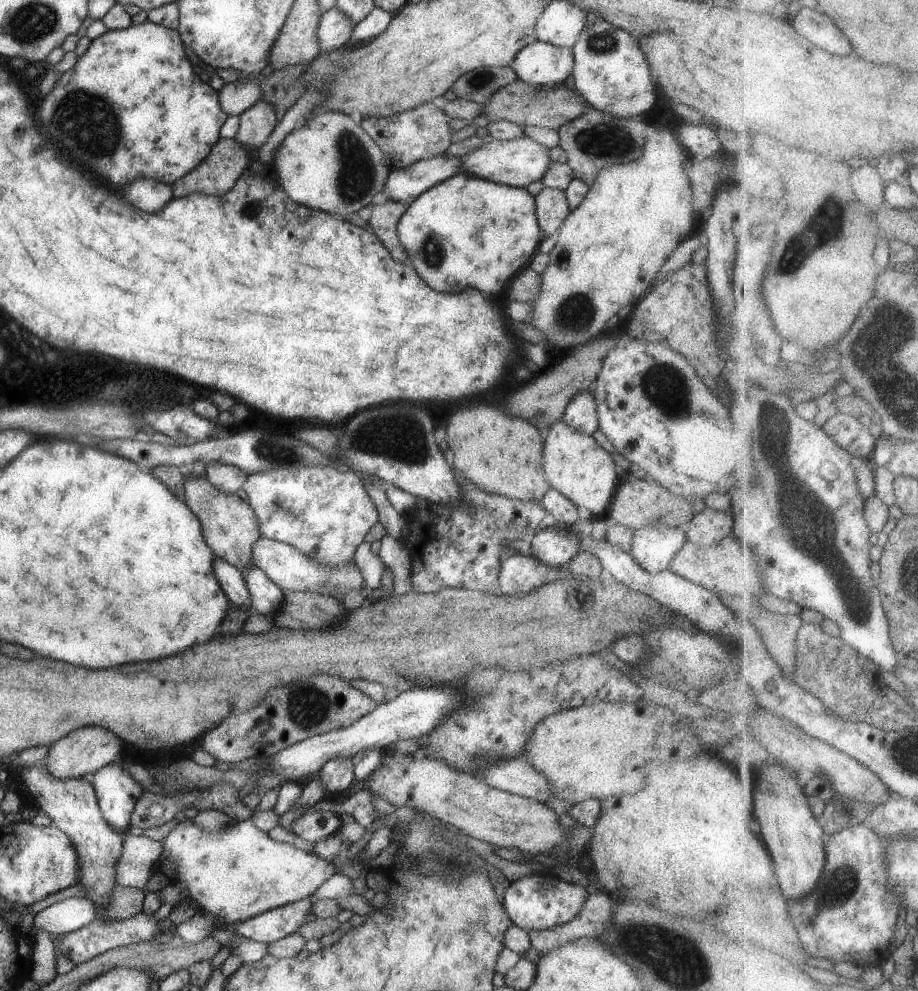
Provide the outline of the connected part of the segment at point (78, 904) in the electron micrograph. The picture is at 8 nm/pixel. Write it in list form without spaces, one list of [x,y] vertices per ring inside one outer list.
[[[70,897],[34,915],[33,928],[50,934],[66,934],[97,918],[97,908],[89,898]]]

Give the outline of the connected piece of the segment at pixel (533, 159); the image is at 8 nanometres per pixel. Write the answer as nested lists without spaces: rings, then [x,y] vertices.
[[[526,135],[507,141],[493,139],[488,144],[484,144],[462,158],[462,171],[465,173],[473,174],[478,178],[491,180],[495,183],[525,189],[532,182],[542,180],[552,162],[550,160],[549,148]]]

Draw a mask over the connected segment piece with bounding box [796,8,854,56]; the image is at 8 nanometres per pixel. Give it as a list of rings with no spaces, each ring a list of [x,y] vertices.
[[[804,8],[798,18],[796,18],[796,28],[808,36],[812,42],[816,42],[818,46],[830,50],[832,54],[852,54],[854,46],[850,42],[850,38],[842,32],[842,28],[824,12],[818,10],[810,10]]]

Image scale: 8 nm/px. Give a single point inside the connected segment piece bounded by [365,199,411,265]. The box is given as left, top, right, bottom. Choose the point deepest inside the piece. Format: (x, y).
(383, 215)

